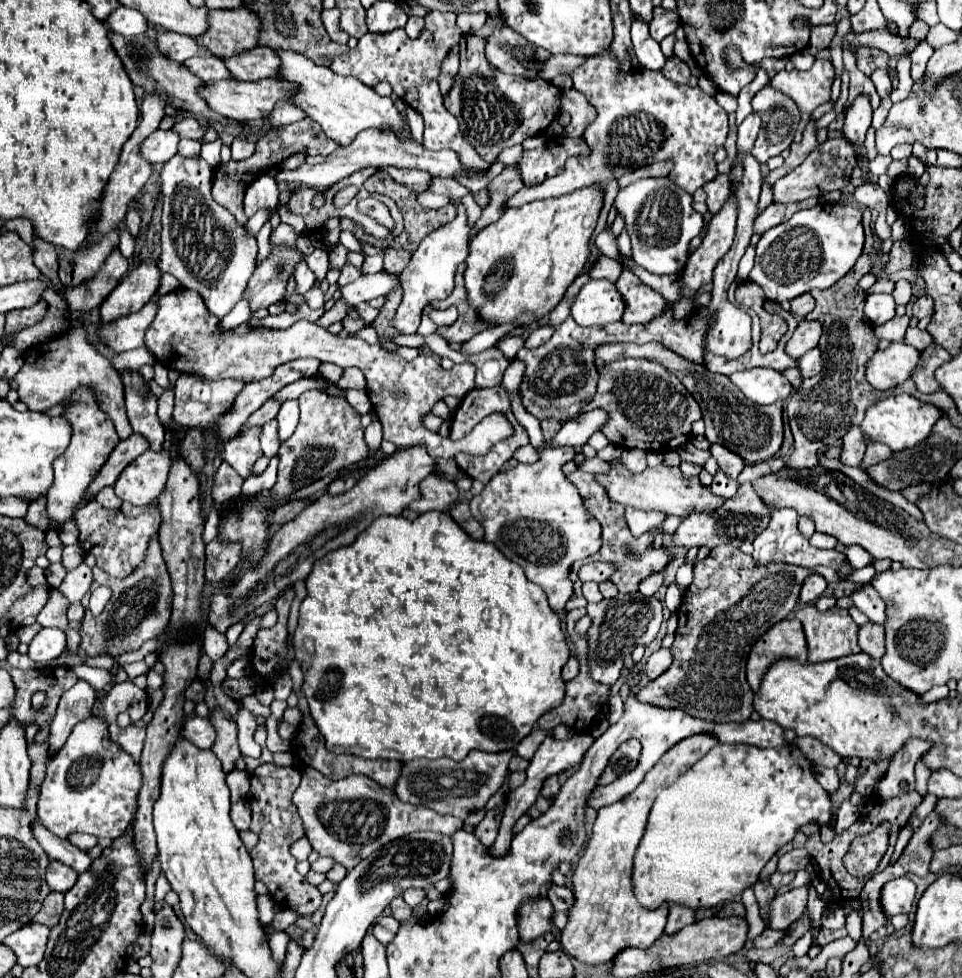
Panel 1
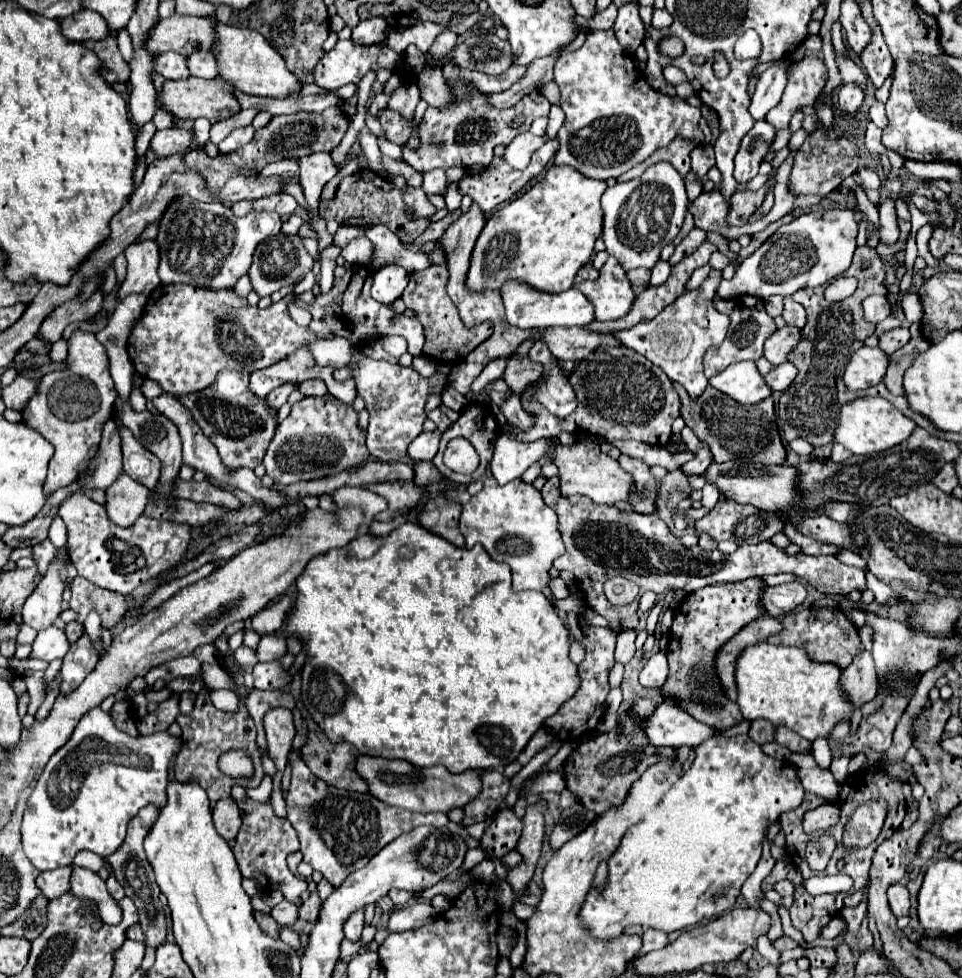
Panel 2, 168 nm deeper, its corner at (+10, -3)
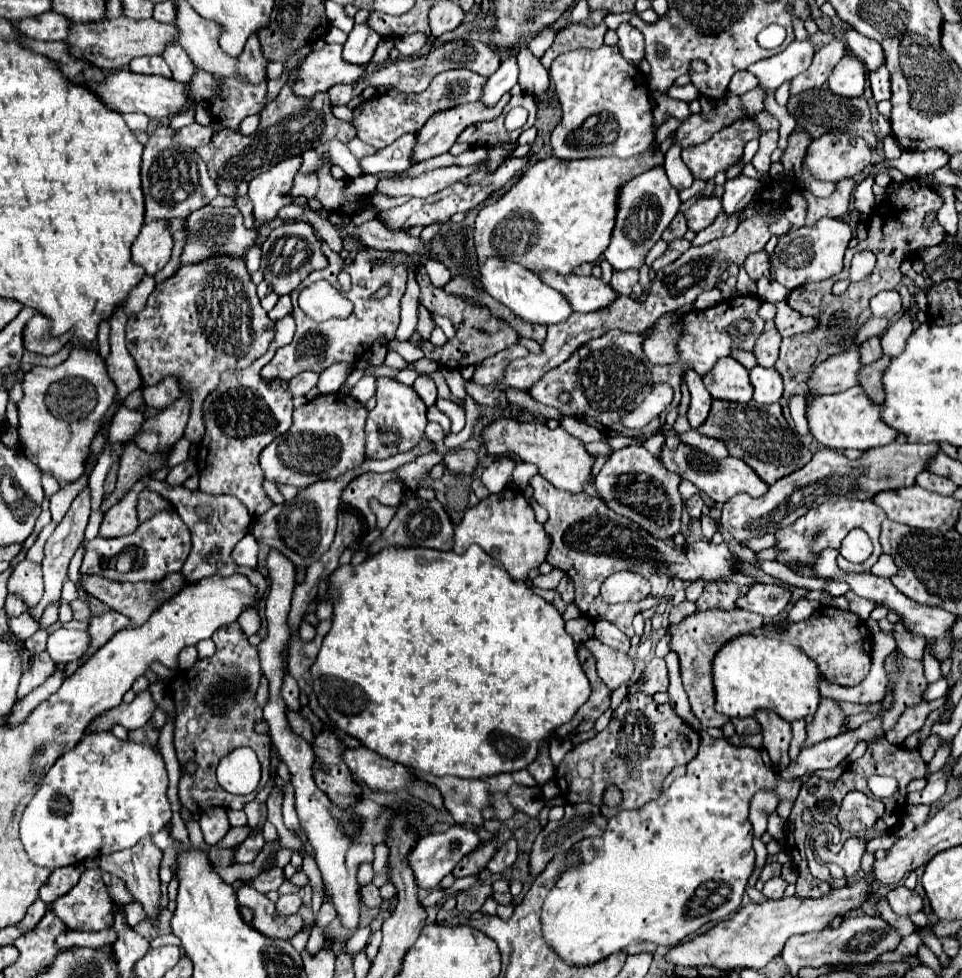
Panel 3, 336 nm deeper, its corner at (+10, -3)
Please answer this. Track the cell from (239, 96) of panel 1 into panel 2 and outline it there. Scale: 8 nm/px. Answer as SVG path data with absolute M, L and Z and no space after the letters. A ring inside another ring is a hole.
M186 78L186 80L166 80L162 94L158 102L172 114L176 114L182 120L196 120L196 118L208 118L208 120L222 120L236 116L240 112L240 104L236 100L236 88L224 78L214 80L202 80L202 78Z

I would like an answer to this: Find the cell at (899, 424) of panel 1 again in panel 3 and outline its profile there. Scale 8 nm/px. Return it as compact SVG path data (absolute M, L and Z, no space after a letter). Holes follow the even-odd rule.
M854 386L840 394L814 398L806 404L806 420L814 440L832 450L870 450L874 446L888 444L896 436L896 430L880 422L880 406L872 406L872 402L868 402L868 396L864 394L864 390L860 390L860 386Z

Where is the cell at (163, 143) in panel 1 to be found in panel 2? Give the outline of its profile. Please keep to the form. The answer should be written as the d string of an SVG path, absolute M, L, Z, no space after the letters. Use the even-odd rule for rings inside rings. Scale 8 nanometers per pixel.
M166 128L166 130L158 130L152 140L150 140L150 150L154 152L154 156L158 158L166 158L172 154L180 154L182 150L186 150L188 146L192 146L194 138L188 130L184 128Z

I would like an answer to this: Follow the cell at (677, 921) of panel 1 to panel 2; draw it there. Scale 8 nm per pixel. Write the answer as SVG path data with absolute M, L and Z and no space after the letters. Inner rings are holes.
M648 928L648 930L644 932L644 936L642 936L642 942L644 942L644 946L640 948L640 954L638 954L638 956L648 954L648 952L652 952L652 950L664 948L664 946L668 944L668 934L664 934L664 932L660 932L660 930L654 930L654 928Z

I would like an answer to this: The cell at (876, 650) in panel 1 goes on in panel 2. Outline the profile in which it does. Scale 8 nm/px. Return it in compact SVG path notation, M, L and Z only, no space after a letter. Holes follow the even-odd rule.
M862 650L856 660L846 668L844 690L852 694L852 702L856 702L856 706L862 706L864 702L870 702L876 696L878 676L872 654L868 650Z

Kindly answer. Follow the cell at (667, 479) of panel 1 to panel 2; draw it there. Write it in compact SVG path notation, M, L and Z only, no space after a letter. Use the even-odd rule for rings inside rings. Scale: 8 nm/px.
M554 442L556 454L554 462L558 466L560 476L560 490L564 496L582 494L594 500L596 504L608 504L608 506L622 506L628 504L632 490L634 490L634 478L626 470L620 468L618 460L610 458L608 454L602 454L596 444L582 444L576 442L574 446L562 446Z

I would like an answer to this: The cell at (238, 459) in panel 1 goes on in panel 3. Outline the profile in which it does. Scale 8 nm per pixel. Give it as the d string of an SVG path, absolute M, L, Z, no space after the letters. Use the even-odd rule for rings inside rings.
M284 316L274 320L274 340L264 356L254 360L244 370L226 370L216 392L212 392L204 402L204 424L206 434L198 444L196 466L200 474L200 492L204 494L230 494L236 496L248 508L250 516L256 520L264 510L272 508L272 500L262 488L262 468L258 464L260 452L280 434L292 426L292 394L288 390L288 380L264 380L260 376L262 366L274 356L280 346L292 342L294 318Z

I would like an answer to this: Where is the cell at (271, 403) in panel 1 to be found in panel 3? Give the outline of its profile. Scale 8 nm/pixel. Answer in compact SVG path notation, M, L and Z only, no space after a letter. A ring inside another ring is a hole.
M302 372L296 378L290 380L290 390L292 396L304 396L310 388L314 388L318 384L318 374L316 372Z

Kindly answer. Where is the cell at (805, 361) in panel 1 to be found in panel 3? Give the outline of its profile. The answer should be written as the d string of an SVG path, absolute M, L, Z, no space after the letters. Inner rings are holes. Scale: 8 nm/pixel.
M754 366L750 370L750 384L754 388L752 400L758 404L774 404L782 398L782 378L774 368Z

